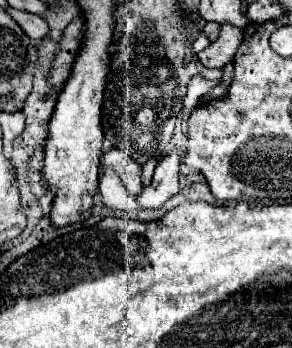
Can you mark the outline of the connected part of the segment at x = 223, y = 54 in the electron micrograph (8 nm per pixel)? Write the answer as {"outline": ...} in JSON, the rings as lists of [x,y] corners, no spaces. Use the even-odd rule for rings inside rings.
{"outline":[[[224,23],[220,25],[218,39],[212,41],[202,53],[198,53],[198,59],[204,67],[224,67],[232,63],[240,43],[242,43],[242,29],[236,29],[230,23]]]}

